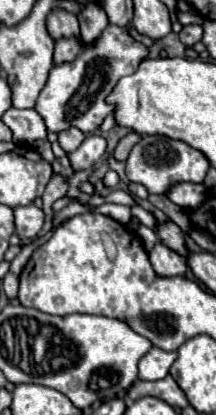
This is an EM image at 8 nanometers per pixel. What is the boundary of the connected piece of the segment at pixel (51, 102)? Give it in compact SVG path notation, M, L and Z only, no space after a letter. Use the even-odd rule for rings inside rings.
M109 25L93 47L85 45L75 61L55 65L49 73L45 87L37 99L35 111L43 117L49 131L59 133L69 127L77 127L83 133L95 133L101 121L113 111L113 105L105 103L105 97L117 85L123 75L137 71L137 65L147 57L147 47L137 43L125 27Z

